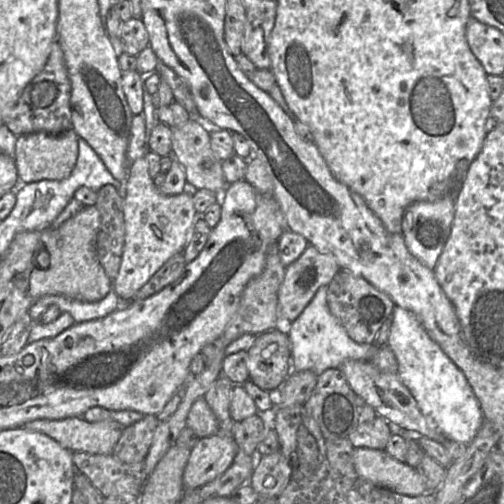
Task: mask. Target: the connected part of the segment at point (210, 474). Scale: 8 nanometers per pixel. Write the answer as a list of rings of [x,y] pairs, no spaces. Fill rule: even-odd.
[[[214,434],[201,438],[190,451],[190,456],[183,474],[184,490],[200,488],[214,480],[232,464],[238,452],[239,447],[233,437]]]

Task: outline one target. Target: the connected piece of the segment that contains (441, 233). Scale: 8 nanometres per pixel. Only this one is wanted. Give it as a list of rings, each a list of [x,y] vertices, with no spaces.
[[[446,195],[433,201],[416,201],[408,206],[402,218],[402,235],[409,252],[433,270],[449,237],[455,214],[455,197]]]

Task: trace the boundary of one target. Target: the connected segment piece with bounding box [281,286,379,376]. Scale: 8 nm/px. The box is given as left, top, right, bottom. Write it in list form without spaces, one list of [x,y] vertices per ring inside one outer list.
[[[321,286],[317,290],[311,301],[294,321],[281,325],[286,325],[285,330],[290,341],[292,371],[311,370],[318,376],[328,368],[338,368],[347,359],[369,361],[379,346],[374,343],[356,343],[347,335],[339,320],[329,311],[327,305],[327,286]]]

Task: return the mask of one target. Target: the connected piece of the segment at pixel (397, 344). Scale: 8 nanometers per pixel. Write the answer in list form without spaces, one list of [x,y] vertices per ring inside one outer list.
[[[394,306],[387,344],[396,357],[399,378],[427,421],[446,439],[470,443],[484,421],[479,402],[463,372],[430,338],[412,312]]]

